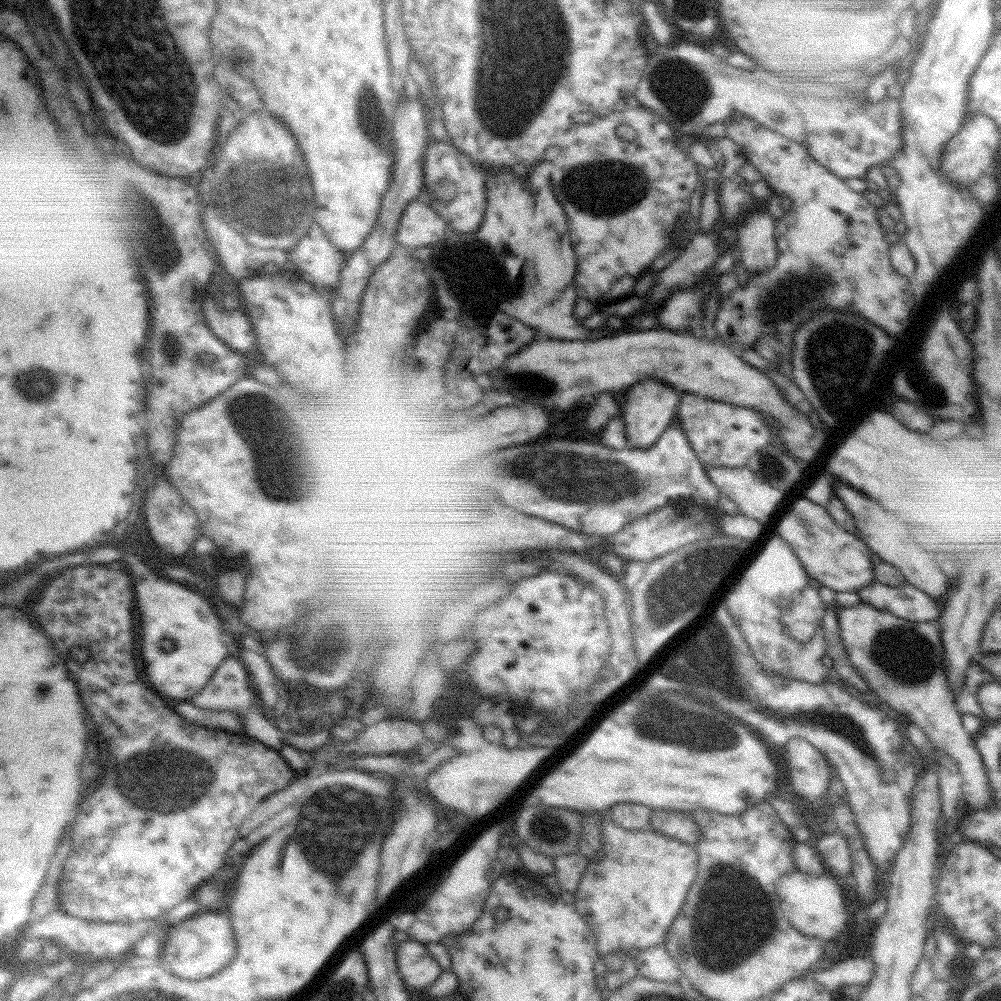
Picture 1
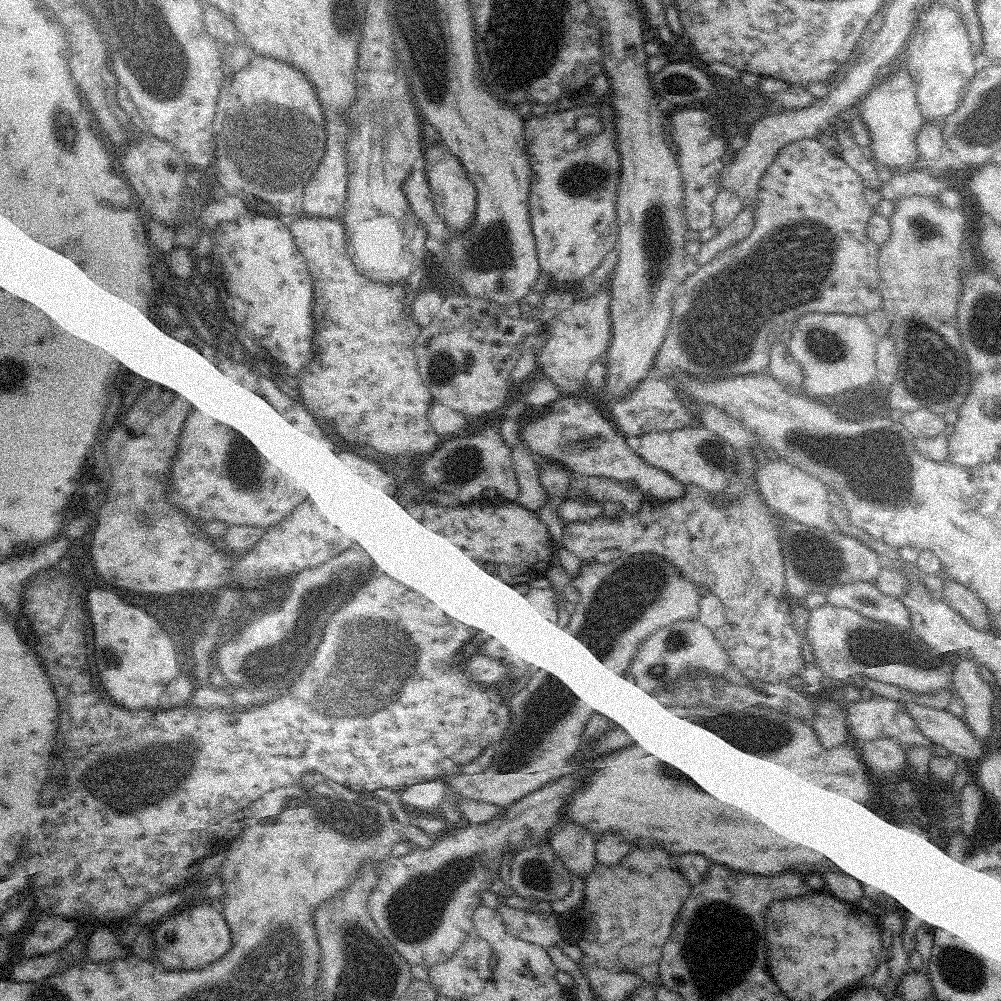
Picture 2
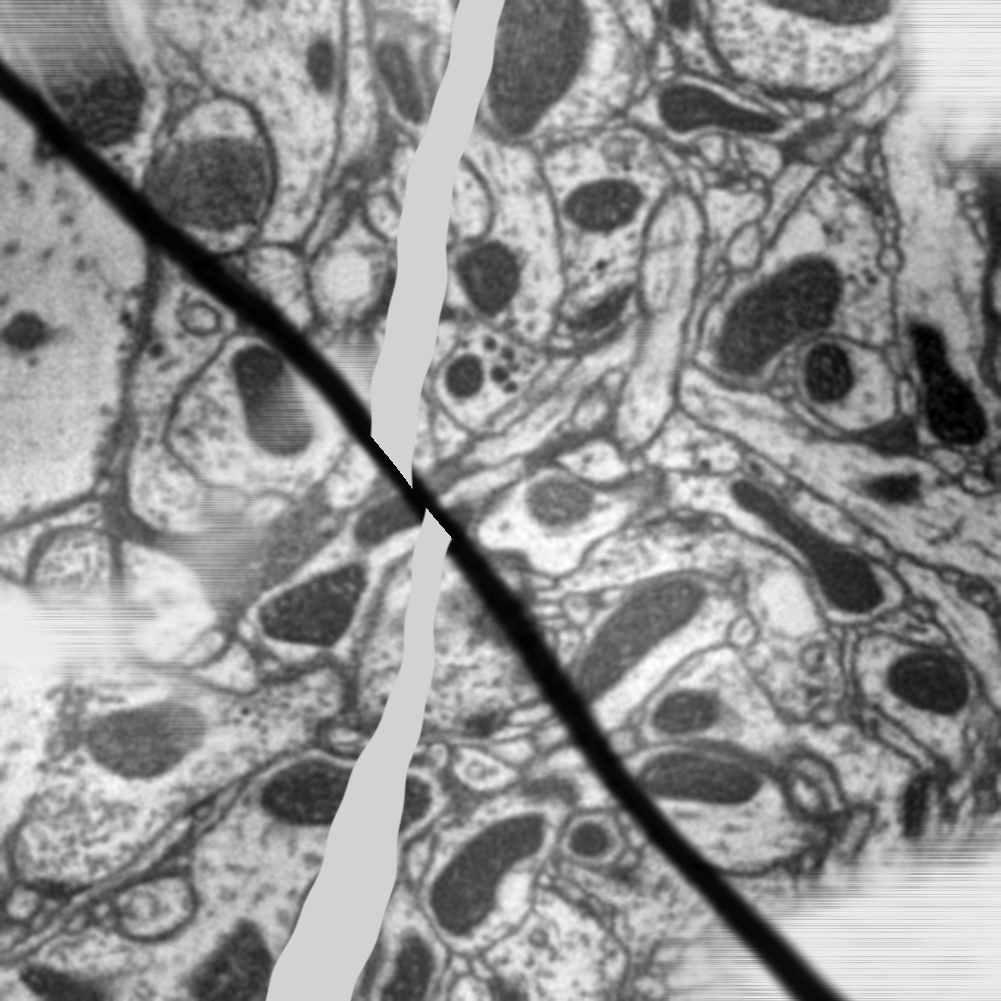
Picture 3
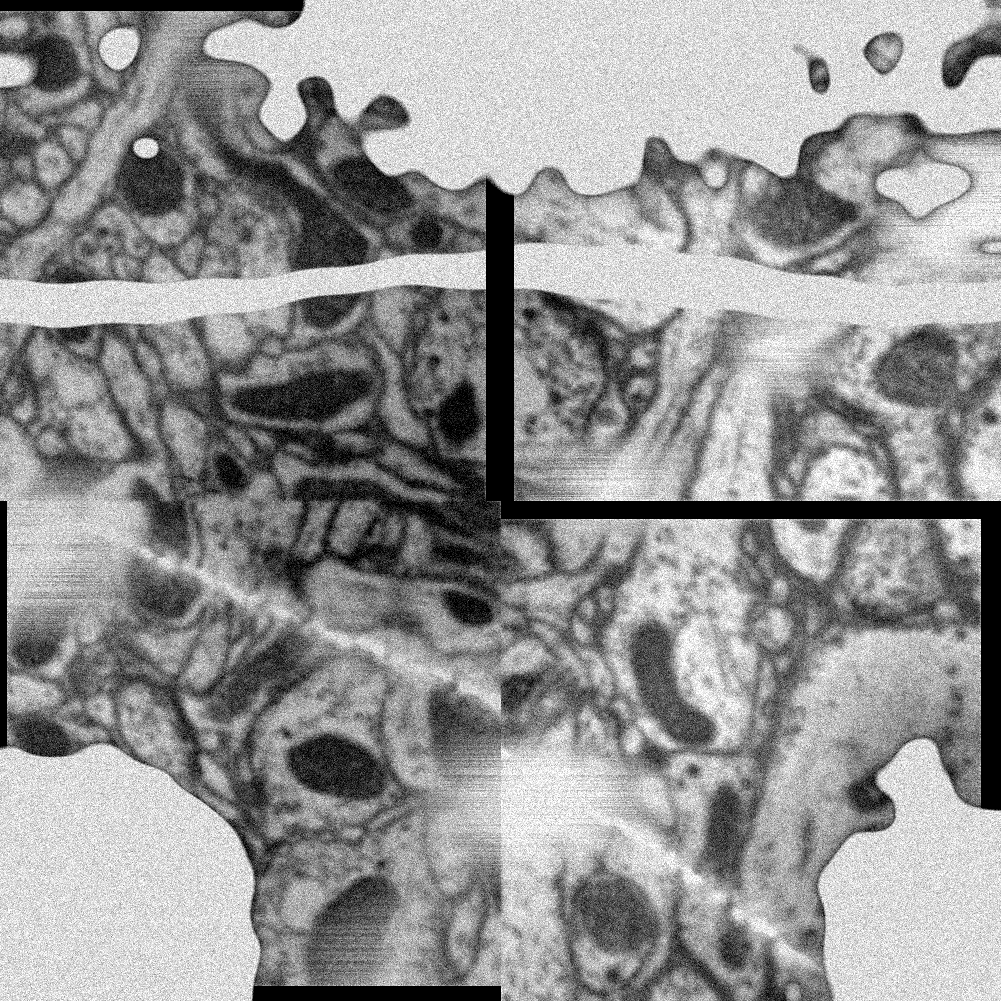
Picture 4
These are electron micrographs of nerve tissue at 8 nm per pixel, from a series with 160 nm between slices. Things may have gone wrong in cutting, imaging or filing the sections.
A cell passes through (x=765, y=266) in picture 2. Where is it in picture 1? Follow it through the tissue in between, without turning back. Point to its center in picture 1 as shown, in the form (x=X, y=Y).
(x=834, y=253)

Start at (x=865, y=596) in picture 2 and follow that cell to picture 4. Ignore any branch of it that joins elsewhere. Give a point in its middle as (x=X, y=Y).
(x=114, y=230)

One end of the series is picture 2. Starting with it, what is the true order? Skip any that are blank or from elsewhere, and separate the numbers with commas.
2, 3, 1, 4

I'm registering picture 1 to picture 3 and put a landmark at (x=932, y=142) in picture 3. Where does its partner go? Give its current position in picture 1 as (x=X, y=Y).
(x=940, y=140)

